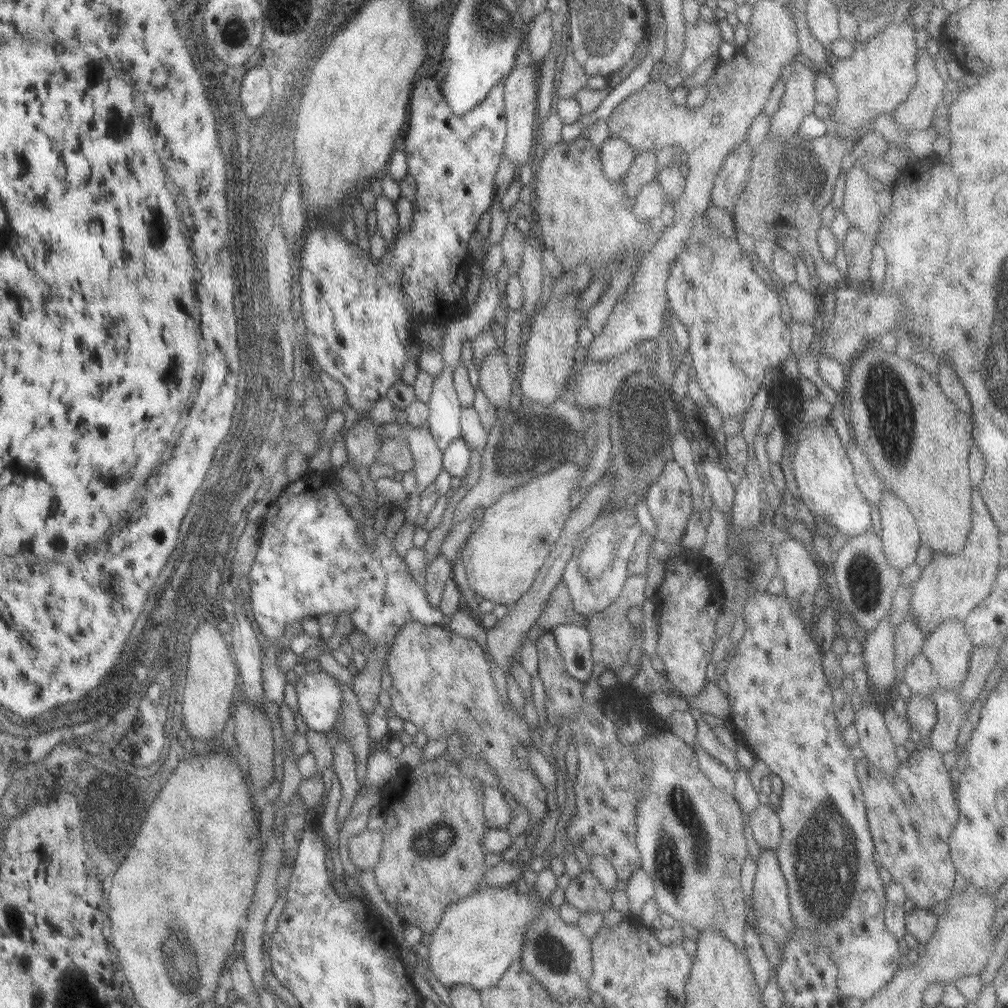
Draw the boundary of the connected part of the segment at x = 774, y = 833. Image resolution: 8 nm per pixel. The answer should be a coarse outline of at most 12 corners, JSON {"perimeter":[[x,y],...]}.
{"perimeter":[[759,803],[749,813],[751,834],[760,850],[776,849],[780,822]]}

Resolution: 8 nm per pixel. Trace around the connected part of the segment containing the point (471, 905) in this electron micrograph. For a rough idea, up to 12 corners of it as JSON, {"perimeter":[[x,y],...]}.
{"perimeter":[[522,877],[447,905],[427,944],[448,990],[495,986],[539,906]]}

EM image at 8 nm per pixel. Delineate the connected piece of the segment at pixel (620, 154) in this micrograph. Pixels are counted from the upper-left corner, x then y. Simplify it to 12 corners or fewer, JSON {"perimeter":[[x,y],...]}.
{"perimeter":[[608,137],[595,153],[604,178],[623,180],[634,157],[619,138]]}

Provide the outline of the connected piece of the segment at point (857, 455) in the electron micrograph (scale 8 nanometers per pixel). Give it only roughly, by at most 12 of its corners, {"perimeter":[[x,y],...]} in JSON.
{"perimeter":[[849,443],[846,456],[855,487],[877,504],[882,483],[861,447]]}

